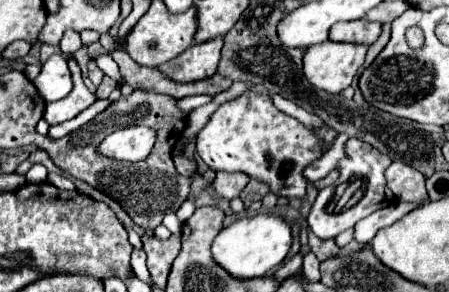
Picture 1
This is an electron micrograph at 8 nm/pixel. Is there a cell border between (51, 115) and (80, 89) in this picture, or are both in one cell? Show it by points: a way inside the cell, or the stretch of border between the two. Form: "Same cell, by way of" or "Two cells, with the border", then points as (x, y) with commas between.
Same cell, by way of (55, 110)

